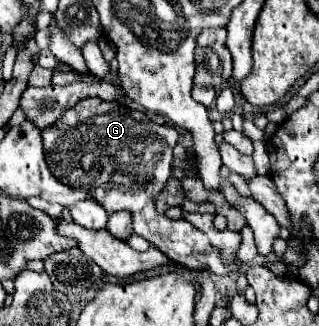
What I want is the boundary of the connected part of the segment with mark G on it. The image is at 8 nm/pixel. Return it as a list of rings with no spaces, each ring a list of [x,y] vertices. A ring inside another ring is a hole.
[[[80,100],[52,126],[44,128],[42,140],[48,168],[62,184],[92,194],[108,214],[128,210],[134,232],[152,242],[176,264],[194,270],[206,268],[218,276],[240,270],[240,262],[224,266],[218,252],[210,246],[206,234],[194,228],[190,222],[172,222],[156,212],[154,198],[164,190],[170,178],[172,150],[178,142],[178,132],[174,126],[154,124],[148,120],[146,112],[126,108],[120,102],[108,104],[104,100]],[[114,178],[118,178],[118,182]]]

